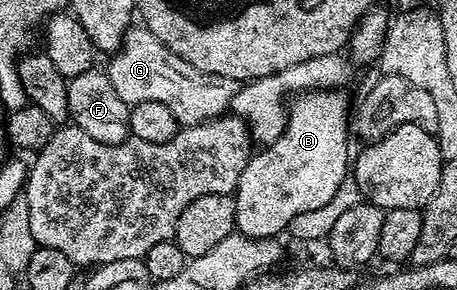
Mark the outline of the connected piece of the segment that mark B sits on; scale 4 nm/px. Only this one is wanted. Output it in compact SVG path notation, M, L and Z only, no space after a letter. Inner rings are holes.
M317 88L299 93L287 105L288 125L276 141L261 147L250 159L242 178L238 178L235 190L236 227L250 238L276 238L280 231L295 225L306 213L326 206L337 193L344 179L350 176L350 163L347 160L346 148L350 133L350 108L343 91L335 88Z

